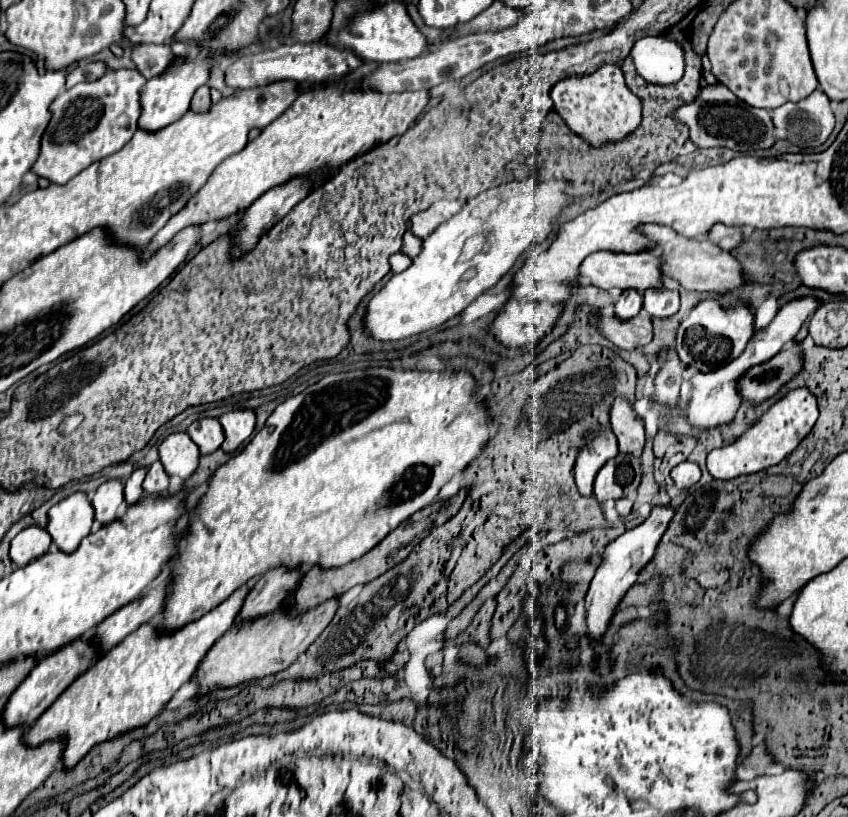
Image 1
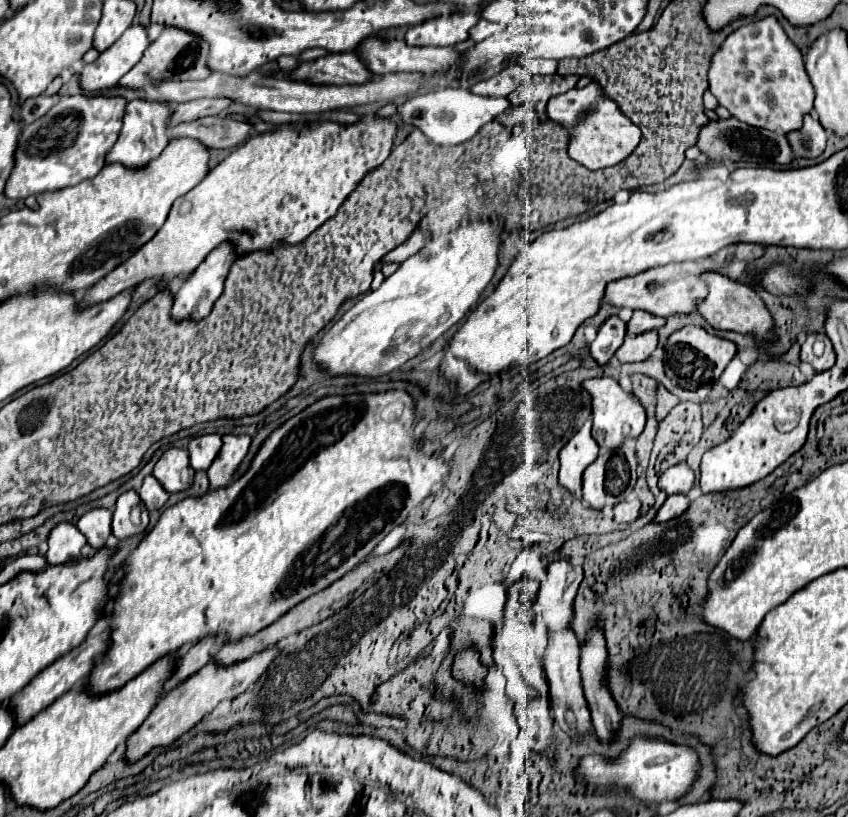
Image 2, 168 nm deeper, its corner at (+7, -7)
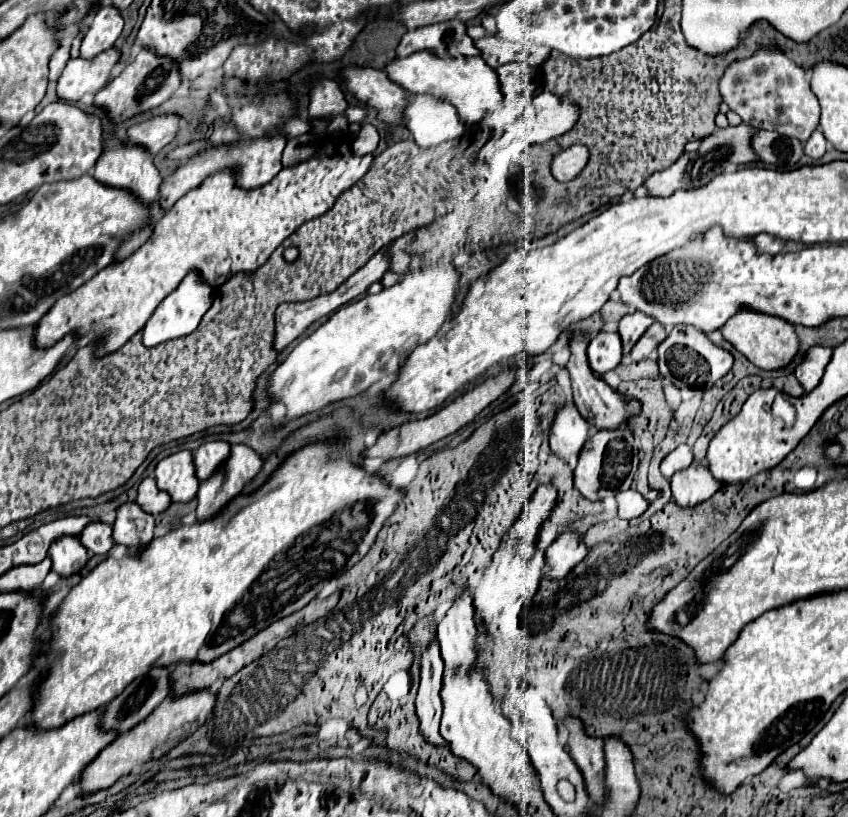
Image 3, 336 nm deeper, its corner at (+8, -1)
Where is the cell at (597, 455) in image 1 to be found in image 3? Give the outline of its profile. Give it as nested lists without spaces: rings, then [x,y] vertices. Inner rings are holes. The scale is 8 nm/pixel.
[[[569,402],[555,416],[555,424],[549,436],[551,450],[573,470],[587,440],[589,440],[589,424],[583,420],[573,402]]]

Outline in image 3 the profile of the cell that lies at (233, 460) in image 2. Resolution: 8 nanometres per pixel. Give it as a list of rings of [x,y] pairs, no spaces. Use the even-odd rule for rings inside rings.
[[[231,444],[231,458],[207,478],[207,482],[199,484],[199,506],[197,506],[197,520],[211,518],[213,514],[223,508],[231,496],[239,494],[261,468],[261,456],[245,446],[245,444]]]

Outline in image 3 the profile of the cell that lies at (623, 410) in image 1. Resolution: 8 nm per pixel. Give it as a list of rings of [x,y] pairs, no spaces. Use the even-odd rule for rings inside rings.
[[[573,336],[571,340],[571,358],[567,362],[567,368],[569,368],[569,374],[571,374],[571,388],[573,388],[573,400],[575,400],[575,406],[579,408],[581,416],[591,424],[595,426],[597,430],[617,430],[621,428],[625,422],[629,422],[631,416],[639,414],[641,410],[641,402],[637,398],[625,398],[619,390],[611,388],[609,384],[605,384],[589,366],[589,360],[587,360],[587,344],[583,342],[583,336]]]

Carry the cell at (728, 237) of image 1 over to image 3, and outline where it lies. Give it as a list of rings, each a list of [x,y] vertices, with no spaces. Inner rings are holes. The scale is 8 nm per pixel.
[[[757,234],[753,236],[755,248],[759,254],[779,254],[785,246],[785,242],[781,238],[775,238],[771,234]]]

